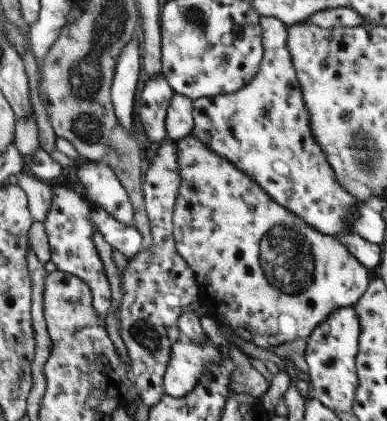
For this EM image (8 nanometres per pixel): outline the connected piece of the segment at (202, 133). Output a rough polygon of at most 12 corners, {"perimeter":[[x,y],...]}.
{"perimeter":[[289,24],[236,92],[196,99],[198,137],[333,237],[363,205],[310,126]]}

